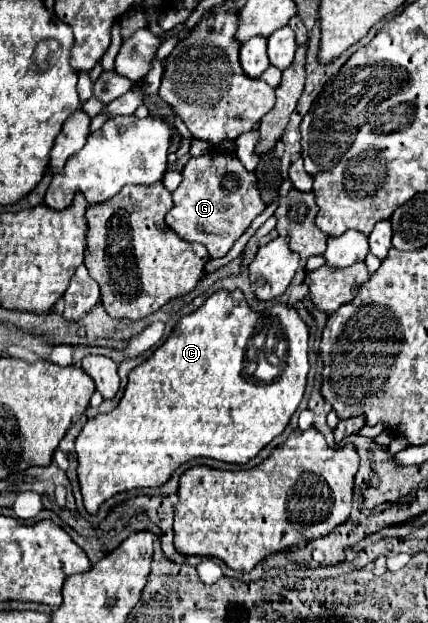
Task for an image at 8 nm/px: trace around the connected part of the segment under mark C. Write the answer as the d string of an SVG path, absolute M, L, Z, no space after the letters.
M220 289L214 295L210 295L202 307L198 307L194 313L190 313L178 321L178 325L172 329L170 337L142 365L138 365L136 369L130 371L128 385L126 385L126 391L124 391L124 397L120 399L120 403L110 413L102 413L102 415L96 415L94 419L88 419L84 429L80 431L80 435L76 439L76 455L78 455L78 481L80 481L80 491L82 491L86 509L90 513L96 513L98 507L106 499L110 499L116 493L134 489L134 487L160 487L172 477L172 473L182 463L190 461L192 457L212 457L218 461L240 463L240 465L248 463L252 457L256 457L264 445L268 445L278 433L284 431L292 413L298 409L298 405L302 401L308 373L310 373L308 337L310 337L310 327L302 321L302 317L298 315L298 311L294 307L288 307L282 301L272 305L264 315L256 313L256 323L254 323L254 309L248 305L248 301L240 289L234 289L234 291Z

